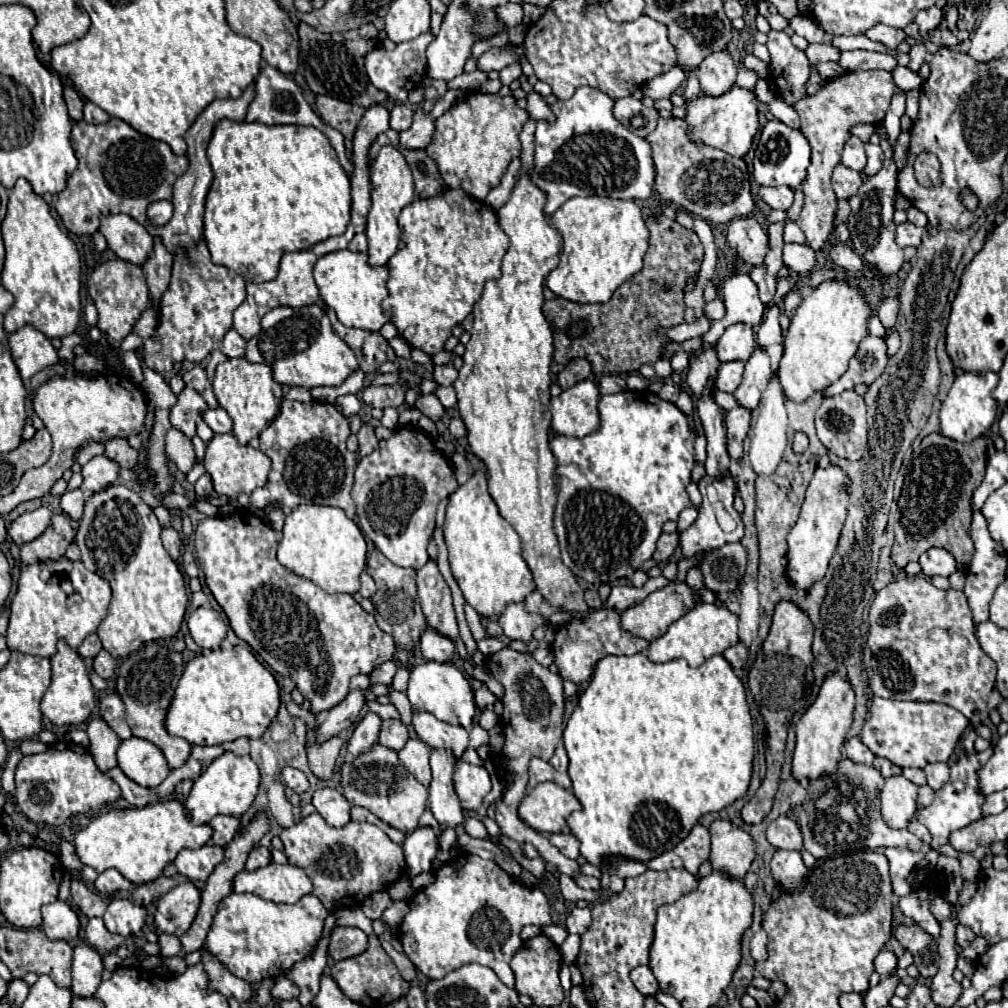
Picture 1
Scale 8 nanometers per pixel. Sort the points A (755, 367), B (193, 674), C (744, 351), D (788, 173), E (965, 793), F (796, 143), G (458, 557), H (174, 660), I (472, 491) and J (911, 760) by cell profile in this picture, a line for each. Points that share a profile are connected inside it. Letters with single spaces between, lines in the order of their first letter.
A
B
C
D F
E
G I
H
J

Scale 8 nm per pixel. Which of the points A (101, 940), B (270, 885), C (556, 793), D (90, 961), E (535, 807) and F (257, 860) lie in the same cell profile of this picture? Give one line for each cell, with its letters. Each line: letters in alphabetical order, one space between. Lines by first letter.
A
B
C E
D
F

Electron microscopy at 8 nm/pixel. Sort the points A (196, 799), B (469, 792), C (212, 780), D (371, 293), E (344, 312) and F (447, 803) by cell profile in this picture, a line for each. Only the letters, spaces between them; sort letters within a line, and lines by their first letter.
A C
B
D E
F

